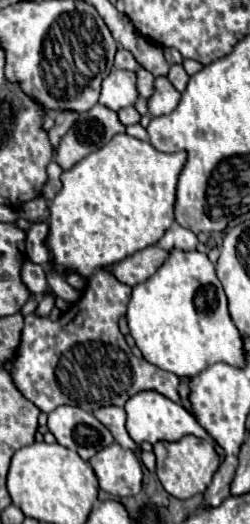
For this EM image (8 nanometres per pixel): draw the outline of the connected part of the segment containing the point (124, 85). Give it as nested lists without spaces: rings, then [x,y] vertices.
[[[113,70],[103,86],[101,86],[101,96],[99,102],[111,110],[121,110],[125,106],[133,106],[137,100],[137,74],[131,70]]]

